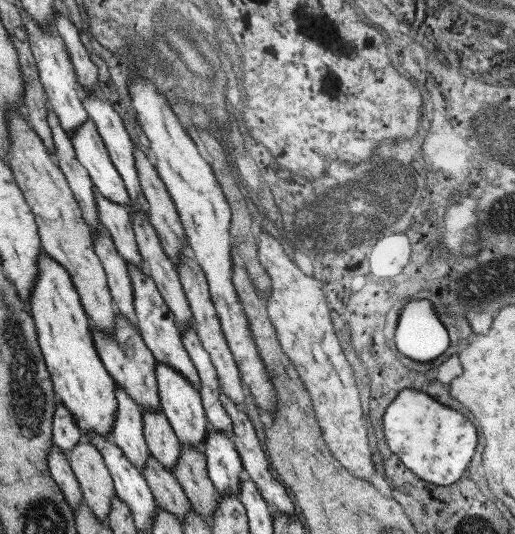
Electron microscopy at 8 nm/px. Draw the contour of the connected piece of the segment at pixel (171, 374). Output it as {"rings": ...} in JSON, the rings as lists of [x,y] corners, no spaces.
{"rings":[[[156,361],[156,381],[162,411],[167,415],[181,446],[193,446],[195,450],[204,452],[204,438],[208,429],[208,418],[202,405],[200,392],[175,367]]]}

